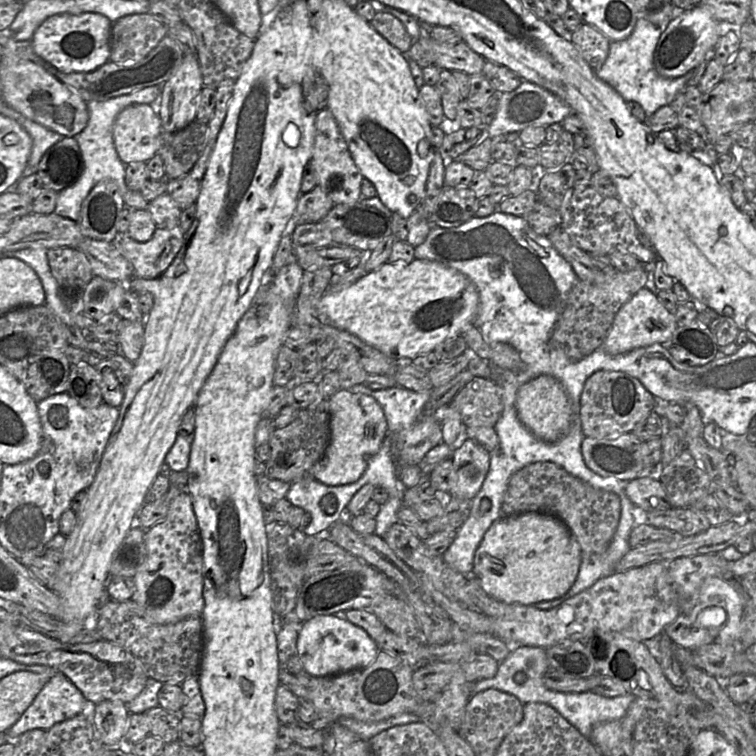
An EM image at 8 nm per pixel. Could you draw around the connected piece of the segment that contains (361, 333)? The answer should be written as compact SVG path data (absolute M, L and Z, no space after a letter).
M413 259L410 263L386 262L339 291L326 291L318 302L318 318L359 337L365 343L394 358L413 359L432 351L444 340L462 334L474 322L479 294L474 283L461 272L439 262Z

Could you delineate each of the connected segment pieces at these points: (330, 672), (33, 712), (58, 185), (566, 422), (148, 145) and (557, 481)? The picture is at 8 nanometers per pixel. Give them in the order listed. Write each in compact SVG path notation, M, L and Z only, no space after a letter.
M336 614L315 616L301 624L296 648L303 669L314 677L333 676L365 668L380 652L378 644L365 630Z
M56 673L42 688L19 720L7 730L7 742L16 741L32 729L49 730L55 724L80 714L88 700L62 673Z
M63 137L43 155L37 173L44 187L60 192L78 180L83 168L76 137Z
M540 375L519 387L516 395L516 411L521 423L537 438L555 442L568 431L572 420L569 397L559 380L551 375Z
M133 104L123 109L113 126L114 146L126 164L148 162L158 153L162 126L156 106Z
M535 462L521 468L509 479L504 494L502 515L526 512L552 514L561 519L575 536L585 555L602 554L613 539L621 516L620 497L591 486L572 476L553 462Z

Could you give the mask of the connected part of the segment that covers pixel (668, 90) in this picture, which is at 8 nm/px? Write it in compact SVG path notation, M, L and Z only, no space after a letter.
M640 16L629 37L610 42L605 62L595 70L596 76L614 88L626 102L639 103L647 117L659 108L669 105L678 93L684 91L693 75L692 70L681 77L666 78L657 72L654 65L654 51L663 30Z

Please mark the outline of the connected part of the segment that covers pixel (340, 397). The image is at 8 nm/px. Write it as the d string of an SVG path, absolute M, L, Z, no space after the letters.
M339 389L328 398L330 441L322 459L313 467L310 477L329 486L357 481L366 470L370 459L378 452L388 426L384 411L372 396Z

